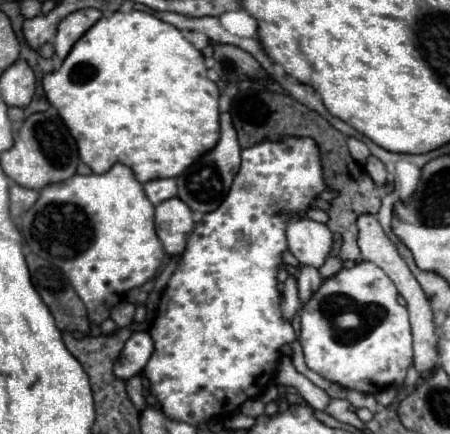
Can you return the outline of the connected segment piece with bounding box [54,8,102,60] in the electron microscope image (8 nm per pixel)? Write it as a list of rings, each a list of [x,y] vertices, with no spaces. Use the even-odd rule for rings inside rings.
[[[84,8],[84,10],[76,10],[76,12],[68,14],[58,26],[58,34],[54,40],[56,56],[60,60],[64,60],[68,56],[68,52],[72,50],[72,46],[82,38],[82,34],[90,26],[94,26],[100,18],[102,18],[102,12],[96,8]]]

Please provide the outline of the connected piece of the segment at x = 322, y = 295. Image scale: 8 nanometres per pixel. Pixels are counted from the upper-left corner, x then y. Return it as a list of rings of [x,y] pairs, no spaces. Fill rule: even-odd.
[[[358,262],[354,268],[344,268],[336,276],[322,282],[322,286],[312,294],[308,304],[304,304],[300,344],[310,370],[324,376],[326,380],[364,394],[374,394],[370,388],[402,386],[408,368],[412,366],[412,334],[408,322],[408,310],[398,304],[398,290],[388,274],[372,262]]]

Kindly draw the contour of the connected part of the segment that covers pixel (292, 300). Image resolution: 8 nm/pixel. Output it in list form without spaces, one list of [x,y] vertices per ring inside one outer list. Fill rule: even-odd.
[[[290,276],[284,282],[284,292],[282,292],[282,316],[284,316],[284,320],[290,322],[298,310],[300,310],[298,288],[296,288],[296,280]]]

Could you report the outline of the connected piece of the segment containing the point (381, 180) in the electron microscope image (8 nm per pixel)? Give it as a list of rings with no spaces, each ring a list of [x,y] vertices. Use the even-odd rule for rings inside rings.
[[[370,156],[368,162],[366,162],[366,172],[370,174],[370,178],[376,182],[376,184],[386,184],[386,166],[382,166],[382,162],[378,162],[378,158]]]

